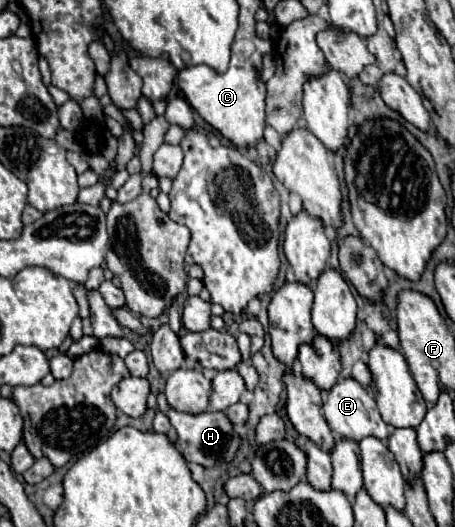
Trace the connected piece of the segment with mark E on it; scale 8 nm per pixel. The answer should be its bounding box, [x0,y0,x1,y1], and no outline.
[322,378,392,440]

